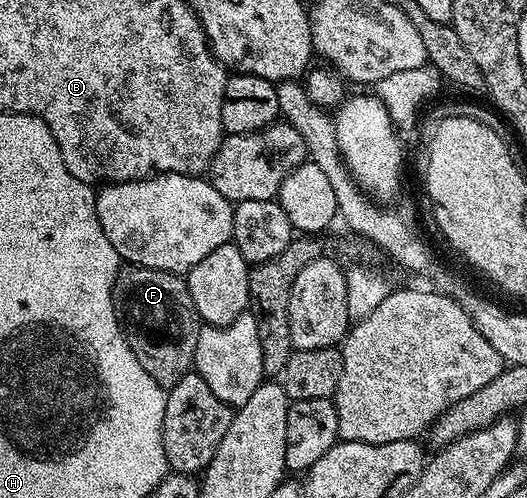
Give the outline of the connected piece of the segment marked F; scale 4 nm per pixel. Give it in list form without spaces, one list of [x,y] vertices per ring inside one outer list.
[[[121,265],[112,289],[116,319],[138,364],[158,385],[170,388],[193,369],[202,323],[196,316],[187,281],[169,270]]]

